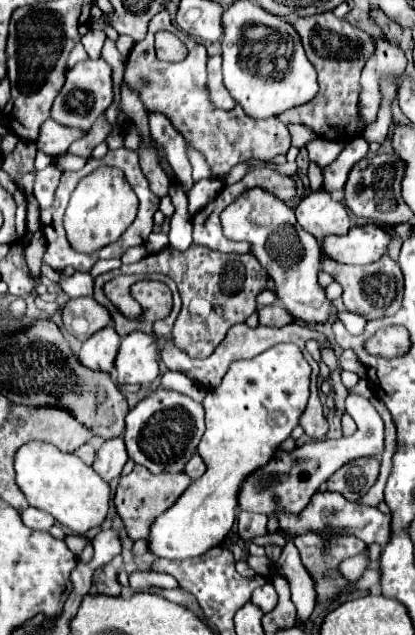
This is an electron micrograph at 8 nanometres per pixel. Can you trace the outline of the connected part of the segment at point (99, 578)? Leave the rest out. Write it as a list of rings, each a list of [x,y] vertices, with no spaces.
[[[117,555],[107,567],[101,567],[93,573],[93,587],[91,593],[103,593],[103,595],[119,595],[121,585],[117,581],[117,571],[123,565],[121,555]]]

